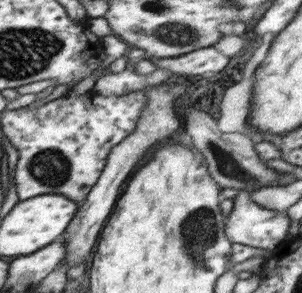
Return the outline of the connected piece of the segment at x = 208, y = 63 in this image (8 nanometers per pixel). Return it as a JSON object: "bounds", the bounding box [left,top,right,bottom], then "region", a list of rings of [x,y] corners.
{"bounds":[151,46,230,77],"region":[[[214,46],[204,49],[199,49],[182,56],[167,58],[167,59],[152,59],[151,62],[157,68],[163,68],[168,72],[172,72],[174,77],[188,74],[190,76],[198,76],[198,74],[216,74],[220,70],[226,68],[230,58],[220,54]]]}

